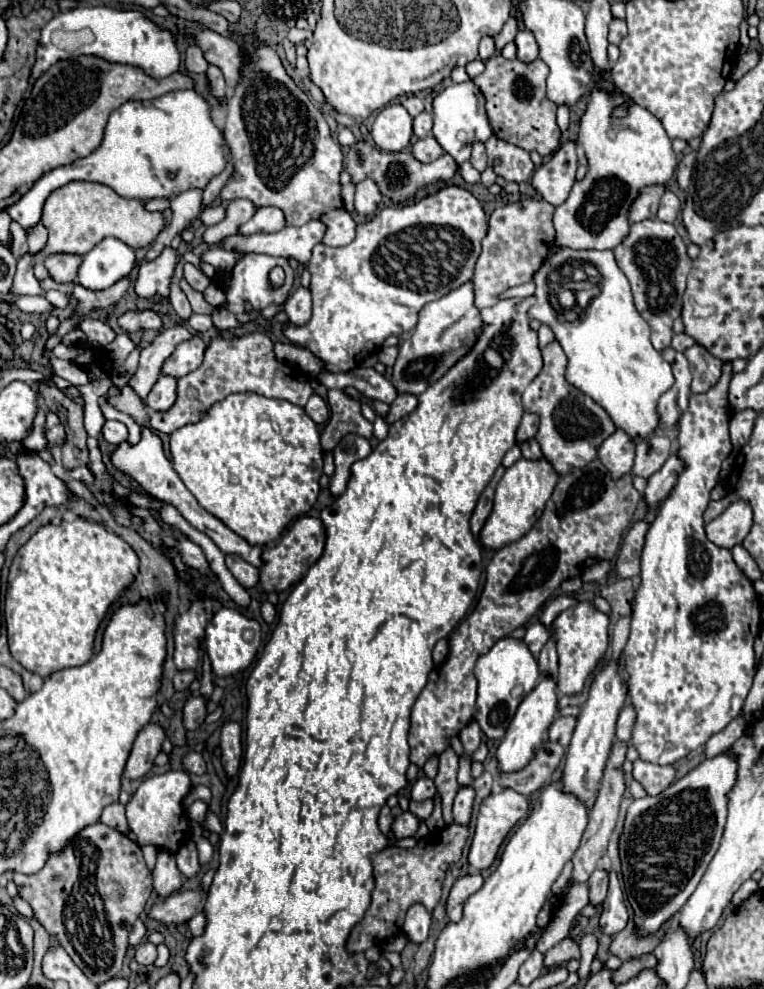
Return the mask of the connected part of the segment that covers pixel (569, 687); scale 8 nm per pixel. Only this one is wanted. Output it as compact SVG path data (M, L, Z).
M579 601L559 613L551 623L551 635L559 655L557 687L565 695L577 695L583 691L587 677L595 671L609 647L609 617L593 607L589 601Z

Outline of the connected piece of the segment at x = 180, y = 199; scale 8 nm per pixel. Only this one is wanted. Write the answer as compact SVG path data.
M191 189L191 191L185 191L185 193L171 199L173 221L169 223L169 227L165 227L159 233L155 243L147 249L147 255L145 255L143 261L153 261L155 257L159 257L161 251L171 243L171 239L175 235L179 235L181 231L185 231L189 227L189 223L199 217L199 213L201 213L201 193L203 191L199 191L199 189Z

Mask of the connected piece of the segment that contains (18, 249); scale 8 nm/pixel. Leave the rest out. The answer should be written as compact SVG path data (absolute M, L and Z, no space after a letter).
M12 221L10 225L10 232L13 237L11 252L15 257L20 257L29 251L27 244L27 236L25 230L19 223Z

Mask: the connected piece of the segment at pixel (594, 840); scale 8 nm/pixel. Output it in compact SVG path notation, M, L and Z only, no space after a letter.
M619 741L611 749L611 755L609 755L609 761L607 761L607 767L605 767L605 773L603 773L603 781L601 781L601 787L599 787L599 793L597 793L597 801L595 801L591 813L589 813L589 823L587 823L587 829L581 837L581 845L579 845L579 849L575 851L575 857L573 857L573 881L577 881L577 883L587 883L591 873L597 869L597 861L603 857L603 853L607 849L607 841L609 841L609 835L615 827L619 803L621 803L621 797L623 797L623 791L625 791L623 771L619 769L621 763L625 761L625 753L627 753L627 745L619 743Z

